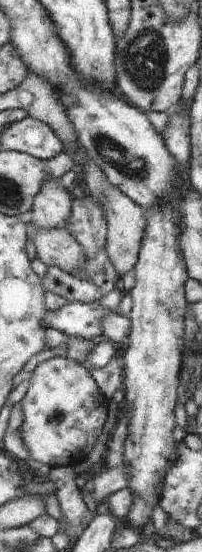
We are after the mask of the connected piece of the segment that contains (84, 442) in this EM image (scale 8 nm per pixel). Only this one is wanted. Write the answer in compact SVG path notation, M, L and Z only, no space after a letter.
M55 357L41 362L31 373L30 386L18 405L23 410L22 440L30 450L33 465L74 466L86 459L101 435L109 412L109 400L100 392L90 371L78 361Z

